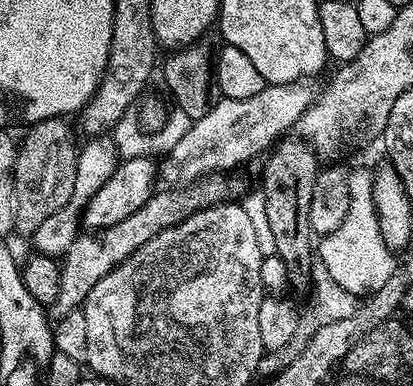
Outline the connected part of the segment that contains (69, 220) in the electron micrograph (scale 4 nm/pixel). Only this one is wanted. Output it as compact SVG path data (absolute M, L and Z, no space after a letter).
M98 134L88 138L78 150L75 169L75 189L71 193L71 199L63 207L55 211L50 218L46 218L45 222L32 233L31 241L33 241L33 249L41 255L62 258L67 250L73 245L77 236L81 233L81 215L87 203L95 197L95 192L103 187L107 180L111 179L119 164L117 148L114 145L112 136L108 134Z

